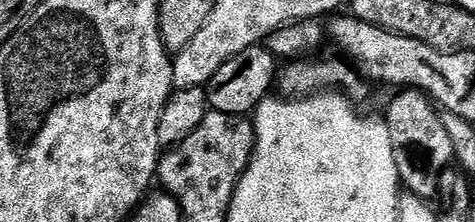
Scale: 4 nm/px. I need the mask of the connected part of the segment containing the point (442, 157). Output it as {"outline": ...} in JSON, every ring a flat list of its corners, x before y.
{"outline":[[401,90,397,97,389,104,389,109,383,113,383,119,387,130,391,134,391,142,398,153,418,152,425,156,425,164,434,168,433,172,401,172,401,182,406,193,418,196,421,200,432,201,438,195,438,173,450,167,454,161,451,136,447,134,447,128,442,113,436,104,423,92,416,90]]}

